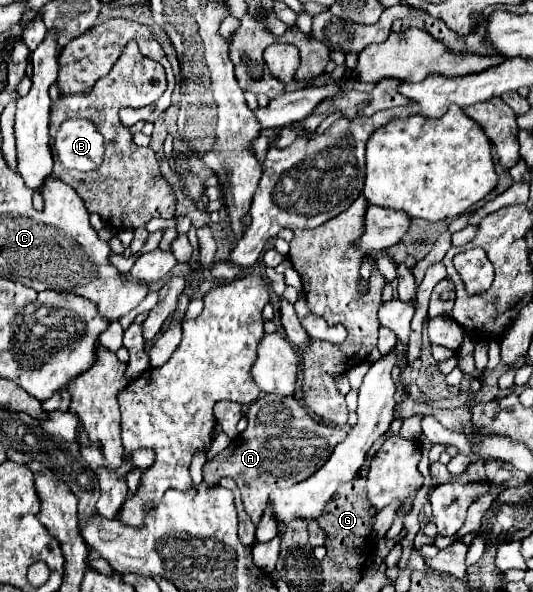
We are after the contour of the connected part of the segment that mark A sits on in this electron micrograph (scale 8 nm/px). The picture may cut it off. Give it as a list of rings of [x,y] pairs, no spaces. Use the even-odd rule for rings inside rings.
[[[262,395],[248,405],[246,419],[246,431],[236,435],[222,453],[204,465],[204,481],[218,483],[222,477],[232,477],[240,487],[242,499],[246,499],[246,513],[252,523],[258,525],[266,509],[268,495],[274,489],[292,487],[308,479],[308,475],[312,475],[312,471],[332,455],[332,447],[344,439],[346,429],[314,421],[304,405],[294,397],[284,395]]]

